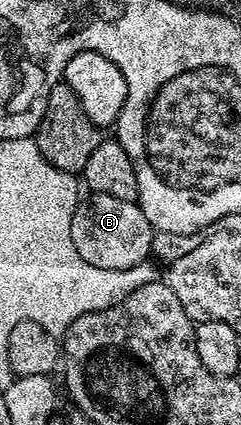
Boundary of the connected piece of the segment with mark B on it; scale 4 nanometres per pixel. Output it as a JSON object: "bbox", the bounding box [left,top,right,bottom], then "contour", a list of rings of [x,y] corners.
{"bbox":[71,193,153,270],"contour":[[[97,193],[87,197],[76,206],[71,225],[73,248],[77,248],[81,260],[102,270],[124,270],[147,262],[153,227],[145,220],[138,201],[117,200],[117,196]]]}

